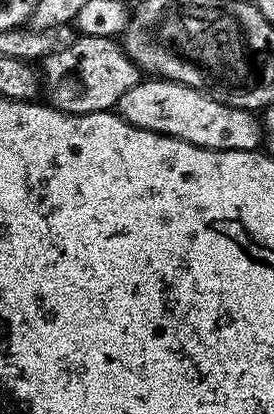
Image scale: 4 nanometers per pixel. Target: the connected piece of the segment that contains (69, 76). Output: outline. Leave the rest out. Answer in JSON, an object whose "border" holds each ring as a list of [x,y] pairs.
{"border":[[[91,35],[71,38],[66,46],[47,55],[41,60],[40,74],[49,106],[69,115],[87,115],[117,108],[120,97],[140,82],[138,66],[127,57],[126,48],[117,38]]]}

